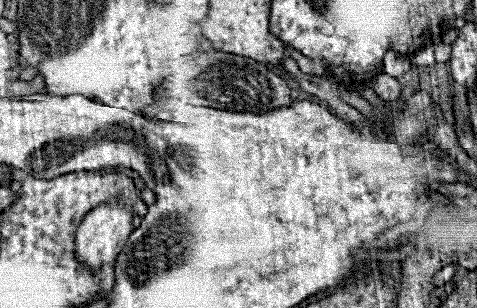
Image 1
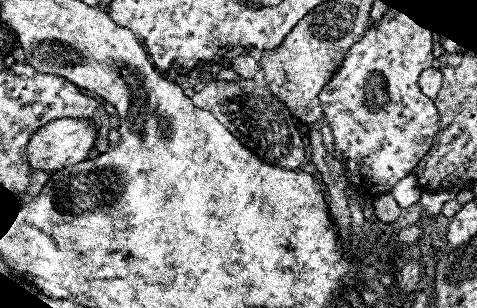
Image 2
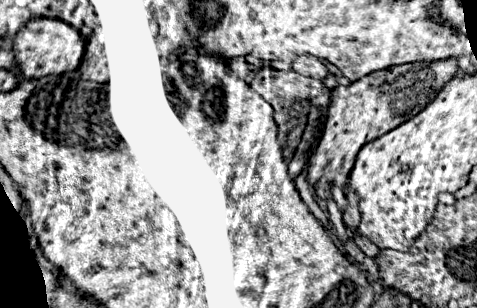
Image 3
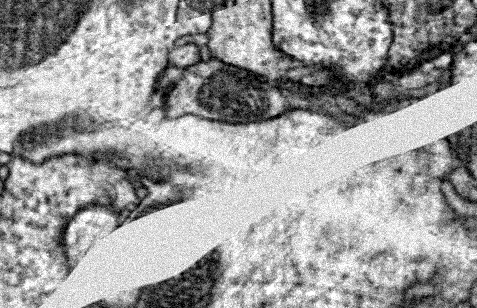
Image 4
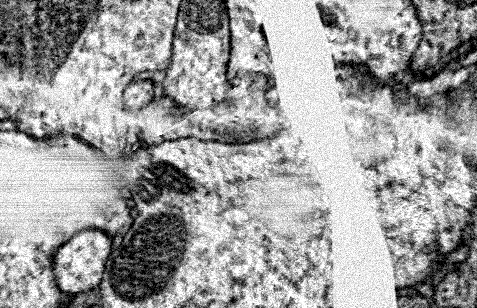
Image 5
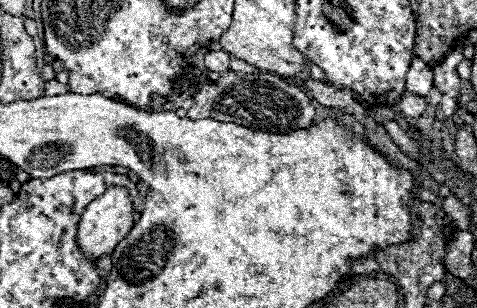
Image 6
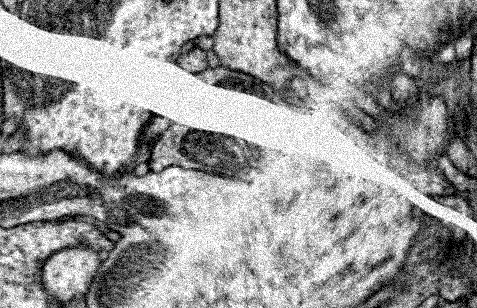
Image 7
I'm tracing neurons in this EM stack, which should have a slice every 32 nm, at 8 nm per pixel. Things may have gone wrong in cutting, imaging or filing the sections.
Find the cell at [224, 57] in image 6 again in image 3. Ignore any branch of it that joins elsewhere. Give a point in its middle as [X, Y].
[310, 67]

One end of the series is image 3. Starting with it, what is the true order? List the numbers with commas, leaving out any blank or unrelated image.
3, 5, 4, 7, 1, 2, 6

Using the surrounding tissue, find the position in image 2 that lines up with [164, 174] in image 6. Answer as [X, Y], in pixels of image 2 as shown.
[141, 133]

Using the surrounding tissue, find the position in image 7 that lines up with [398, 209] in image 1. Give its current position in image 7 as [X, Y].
[373, 251]

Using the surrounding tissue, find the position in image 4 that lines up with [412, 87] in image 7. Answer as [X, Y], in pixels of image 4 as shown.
[393, 91]

